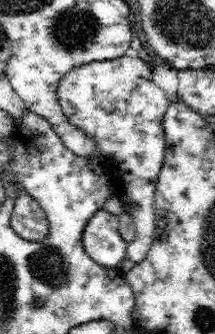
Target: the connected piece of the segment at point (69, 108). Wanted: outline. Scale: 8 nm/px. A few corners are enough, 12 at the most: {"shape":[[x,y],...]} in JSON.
{"shape":[[120,56],[57,86],[70,124],[97,141],[103,174],[156,237],[155,189],[170,103],[150,64]]}

